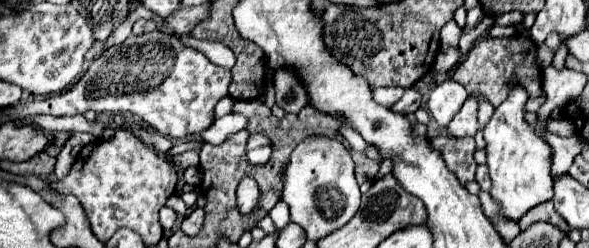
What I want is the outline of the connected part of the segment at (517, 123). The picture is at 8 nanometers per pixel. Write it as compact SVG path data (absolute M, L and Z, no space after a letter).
M516 86L508 98L496 108L492 120L486 124L484 128L484 138L488 142L486 146L486 154L488 154L488 168L490 168L490 180L492 180L492 188L490 188L490 196L494 202L500 204L500 218L506 220L514 220L518 222L530 208L552 200L552 178L550 178L550 154L552 148L550 144L546 144L540 136L536 136L534 128L524 120L524 102L528 100L528 94L522 86Z

